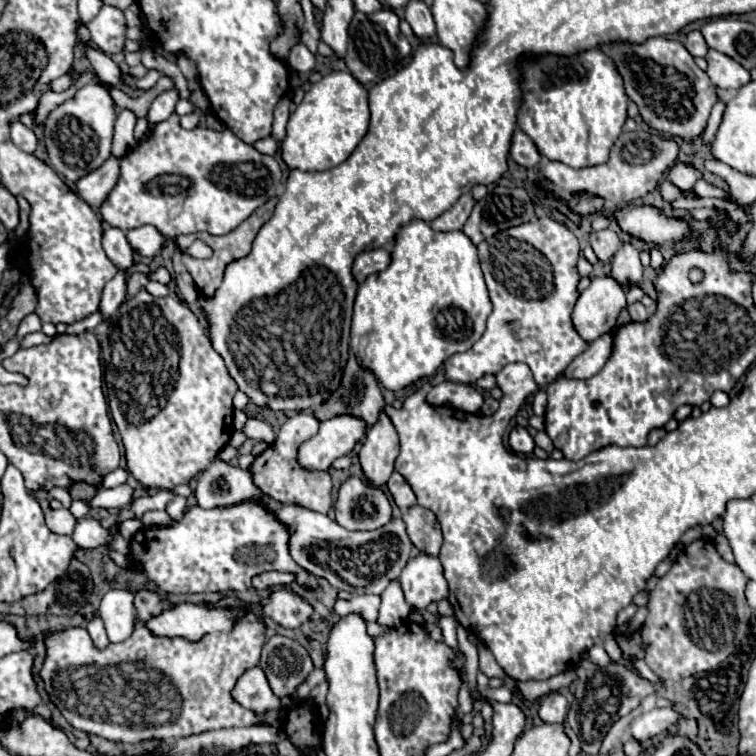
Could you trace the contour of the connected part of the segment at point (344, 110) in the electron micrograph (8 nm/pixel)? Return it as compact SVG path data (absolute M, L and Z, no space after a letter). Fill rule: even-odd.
M331 72L305 92L303 102L295 108L287 122L287 136L281 142L281 158L289 168L303 172L329 170L355 150L369 128L367 90L347 72Z

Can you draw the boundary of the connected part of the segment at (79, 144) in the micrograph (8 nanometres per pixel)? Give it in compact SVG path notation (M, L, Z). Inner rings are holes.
M99 82L79 88L75 98L53 110L45 122L45 144L55 172L65 176L69 182L77 182L85 174L97 170L111 156L115 118L115 102L109 96L109 90Z

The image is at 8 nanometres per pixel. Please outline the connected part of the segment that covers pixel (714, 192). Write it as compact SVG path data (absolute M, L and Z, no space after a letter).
M697 180L697 186L693 186L693 190L697 190L697 196L701 198L725 198L725 192L705 180Z

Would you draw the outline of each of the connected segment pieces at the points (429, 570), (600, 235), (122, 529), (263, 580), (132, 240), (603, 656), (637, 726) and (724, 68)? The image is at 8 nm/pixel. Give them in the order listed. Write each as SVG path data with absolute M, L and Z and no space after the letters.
M419 554L407 562L399 584L409 606L417 610L425 610L431 602L439 602L449 594L439 558L427 554Z
M607 228L607 230L595 232L591 236L591 248L595 250L595 254L601 262L609 262L613 258L613 254L621 248L621 240L613 230Z
M129 518L129 520L123 520L123 522L119 522L119 534L125 538L125 540L131 540L133 538L133 534L137 534L137 530L141 530L143 528L143 522L141 520L137 520L137 518Z
M263 572L259 576L253 578L253 586L257 590L267 590L267 588L281 588L281 586L289 586L293 584L295 576L287 574L287 572Z
M141 226L141 228L129 230L129 232L125 232L125 236L127 236L131 248L137 254L147 256L147 258L157 256L167 242L167 238L155 226Z
M593 646L593 648L589 650L589 660L591 660L593 664L597 664L597 666L609 666L609 662L611 662L603 646Z
M655 708L651 712L637 716L631 722L631 736L639 742L647 742L655 736L665 734L679 720L681 720L681 714L675 712L673 708Z
M709 50L707 64L709 64L707 74L717 88L739 90L741 86L745 86L751 80L749 72L739 62L735 62L733 58L729 58L717 50Z

